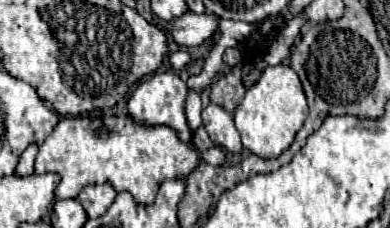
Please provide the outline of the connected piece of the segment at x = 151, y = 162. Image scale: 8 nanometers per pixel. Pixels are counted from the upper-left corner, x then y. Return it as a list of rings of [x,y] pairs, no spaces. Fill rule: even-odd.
[[[127,115],[109,121],[109,127],[103,119],[63,117],[41,145],[35,157],[35,173],[57,173],[61,177],[55,199],[75,199],[85,185],[109,183],[115,191],[127,189],[139,203],[151,203],[163,179],[187,177],[195,163],[199,163],[199,151],[189,143],[179,143],[169,127],[135,127]]]

